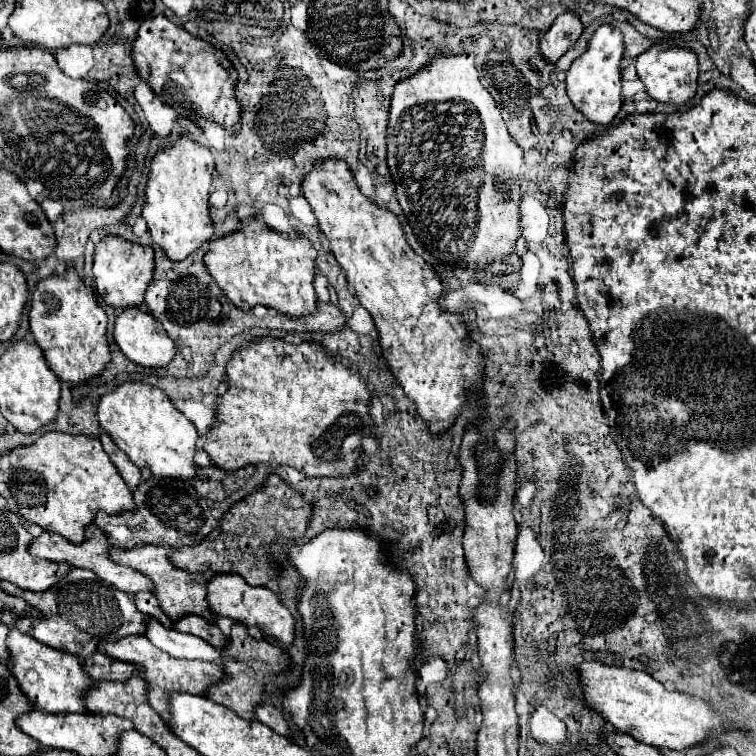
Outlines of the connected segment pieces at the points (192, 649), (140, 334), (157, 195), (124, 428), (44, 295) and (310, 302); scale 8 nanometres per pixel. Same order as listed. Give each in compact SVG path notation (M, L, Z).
M147 617L145 621L145 637L159 649L167 651L173 657L183 657L183 659L201 659L201 661L217 661L221 653L207 641L201 641L195 635L187 633L177 633L175 629L165 627L161 621L155 617Z
M143 307L121 311L113 327L113 337L117 347L123 351L123 355L143 367L163 367L173 359L173 353L175 353L175 345L165 333L165 329L161 327L161 323Z
M179 133L173 145L159 149L151 159L149 179L145 185L143 219L147 221L153 243L157 243L173 261L197 251L201 243L213 237L209 219L209 185L213 177L211 151L189 133Z
M127 381L115 385L113 391L101 395L97 405L97 421L111 435L115 445L127 453L137 467L149 467L153 475L189 481L195 477L193 463L197 431L193 423L175 409L169 397L143 381Z
M67 267L65 273L53 273L37 281L31 291L29 323L35 343L43 349L47 363L61 381L69 385L79 385L89 377L99 375L107 365L107 315L99 307L93 289L85 287L83 279L73 267Z
M253 215L247 225L241 225L235 233L209 241L203 263L219 289L239 309L249 311L253 305L265 305L291 317L303 317L315 311L317 297L311 285L315 257L317 251L307 237L297 235L289 239Z

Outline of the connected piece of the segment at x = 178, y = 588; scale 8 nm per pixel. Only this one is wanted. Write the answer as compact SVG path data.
M137 545L131 549L121 549L121 547L111 547L109 549L109 559L121 565L127 565L145 577L153 579L153 595L159 601L159 607L167 613L169 619L179 617L181 613L197 613L201 617L211 619L211 611L205 609L205 575L203 573L189 573L179 567L175 567L169 561L169 549L163 545Z

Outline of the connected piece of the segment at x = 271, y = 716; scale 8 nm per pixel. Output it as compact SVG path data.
M263 703L263 705L259 705L255 711L257 711L257 713L255 713L255 719L257 719L257 721L261 721L261 723L267 725L267 727L271 727L271 729L273 729L275 733L279 733L279 735L289 735L289 727L287 727L287 721L285 721L281 709Z

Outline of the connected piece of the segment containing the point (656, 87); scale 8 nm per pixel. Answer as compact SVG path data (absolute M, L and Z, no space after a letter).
M657 43L637 57L637 75L653 99L685 105L697 89L697 55L693 49L665 47Z

